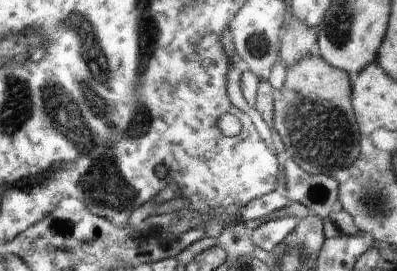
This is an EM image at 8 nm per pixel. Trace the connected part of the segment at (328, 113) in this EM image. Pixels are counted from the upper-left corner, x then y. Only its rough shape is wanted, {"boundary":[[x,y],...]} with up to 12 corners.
{"boundary":[[313,51],[286,68],[273,127],[312,174],[358,158],[345,70]]}

